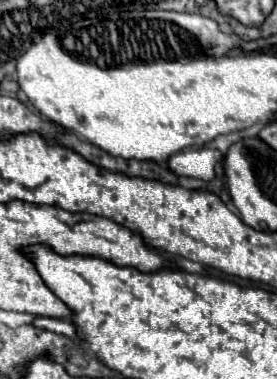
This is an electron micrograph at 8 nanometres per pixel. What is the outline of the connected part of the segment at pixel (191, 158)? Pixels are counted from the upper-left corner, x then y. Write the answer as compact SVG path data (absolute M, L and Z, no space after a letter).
M197 148L197 150L185 150L179 154L173 154L169 158L169 168L177 176L189 176L199 180L213 180L215 178L215 166L223 160L223 154L213 148Z

